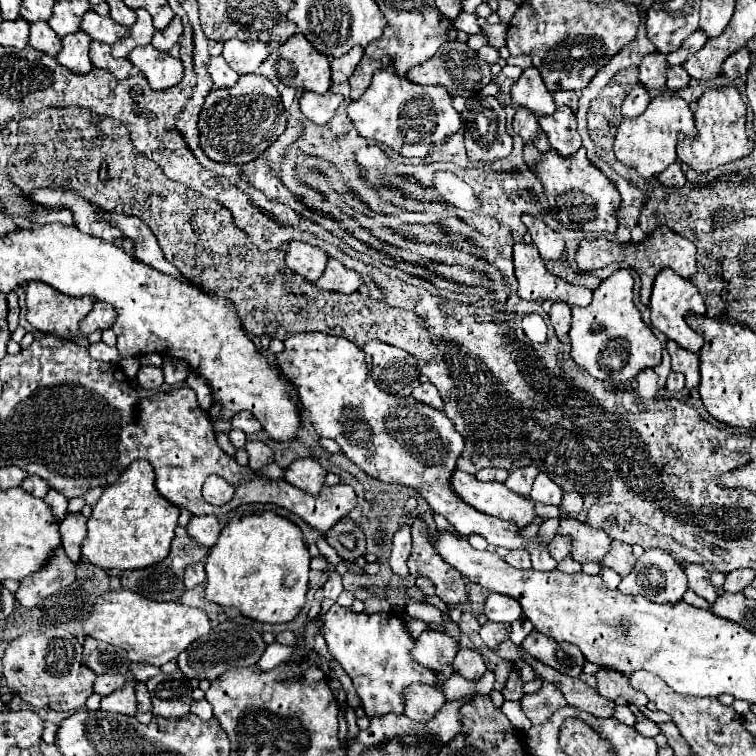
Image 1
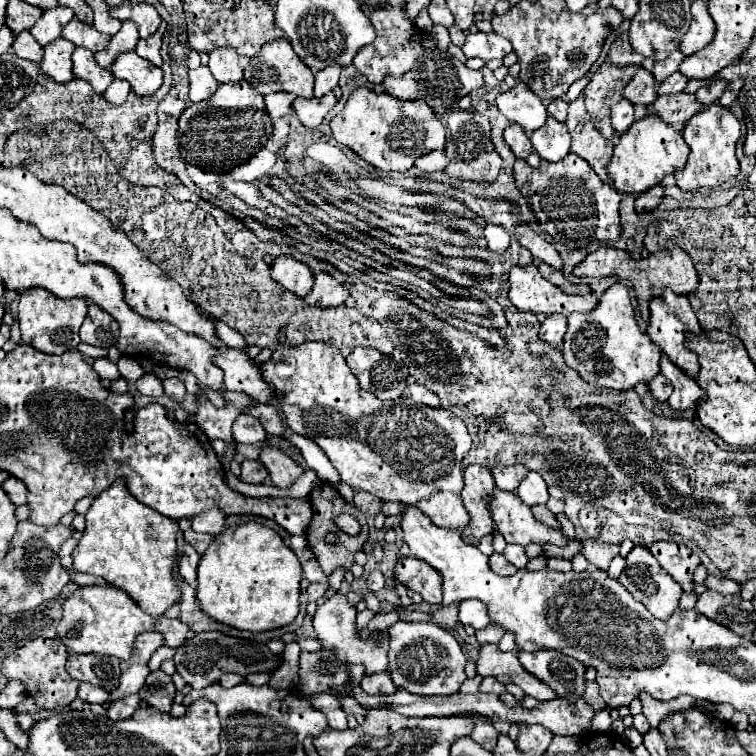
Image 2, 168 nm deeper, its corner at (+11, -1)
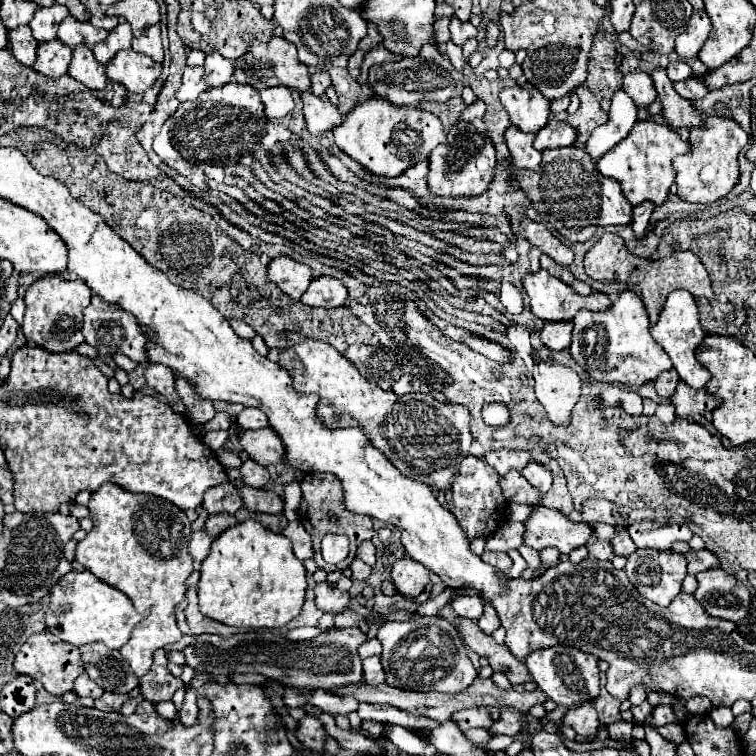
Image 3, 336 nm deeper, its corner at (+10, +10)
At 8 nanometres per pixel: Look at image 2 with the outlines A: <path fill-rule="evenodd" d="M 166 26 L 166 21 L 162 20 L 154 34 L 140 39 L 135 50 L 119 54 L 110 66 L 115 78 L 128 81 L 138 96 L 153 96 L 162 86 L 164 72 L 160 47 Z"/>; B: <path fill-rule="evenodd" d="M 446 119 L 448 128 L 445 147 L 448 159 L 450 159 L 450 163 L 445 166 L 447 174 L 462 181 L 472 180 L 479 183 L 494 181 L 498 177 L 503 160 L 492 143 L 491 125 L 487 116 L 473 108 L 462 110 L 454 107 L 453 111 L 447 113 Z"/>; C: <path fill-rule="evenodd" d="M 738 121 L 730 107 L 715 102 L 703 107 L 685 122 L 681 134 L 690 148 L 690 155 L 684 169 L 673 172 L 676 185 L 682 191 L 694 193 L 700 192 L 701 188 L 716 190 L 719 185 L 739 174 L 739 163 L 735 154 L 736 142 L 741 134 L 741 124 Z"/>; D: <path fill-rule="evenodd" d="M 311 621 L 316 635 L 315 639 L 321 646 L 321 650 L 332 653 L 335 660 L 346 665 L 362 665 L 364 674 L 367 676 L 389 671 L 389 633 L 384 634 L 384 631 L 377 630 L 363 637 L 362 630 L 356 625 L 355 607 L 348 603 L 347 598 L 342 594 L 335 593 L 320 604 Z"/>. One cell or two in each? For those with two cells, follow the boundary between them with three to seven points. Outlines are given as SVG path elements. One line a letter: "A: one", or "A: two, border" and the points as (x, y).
A: two, border (135, 50), (147, 59), (160, 67)
B: one
C: one
D: one

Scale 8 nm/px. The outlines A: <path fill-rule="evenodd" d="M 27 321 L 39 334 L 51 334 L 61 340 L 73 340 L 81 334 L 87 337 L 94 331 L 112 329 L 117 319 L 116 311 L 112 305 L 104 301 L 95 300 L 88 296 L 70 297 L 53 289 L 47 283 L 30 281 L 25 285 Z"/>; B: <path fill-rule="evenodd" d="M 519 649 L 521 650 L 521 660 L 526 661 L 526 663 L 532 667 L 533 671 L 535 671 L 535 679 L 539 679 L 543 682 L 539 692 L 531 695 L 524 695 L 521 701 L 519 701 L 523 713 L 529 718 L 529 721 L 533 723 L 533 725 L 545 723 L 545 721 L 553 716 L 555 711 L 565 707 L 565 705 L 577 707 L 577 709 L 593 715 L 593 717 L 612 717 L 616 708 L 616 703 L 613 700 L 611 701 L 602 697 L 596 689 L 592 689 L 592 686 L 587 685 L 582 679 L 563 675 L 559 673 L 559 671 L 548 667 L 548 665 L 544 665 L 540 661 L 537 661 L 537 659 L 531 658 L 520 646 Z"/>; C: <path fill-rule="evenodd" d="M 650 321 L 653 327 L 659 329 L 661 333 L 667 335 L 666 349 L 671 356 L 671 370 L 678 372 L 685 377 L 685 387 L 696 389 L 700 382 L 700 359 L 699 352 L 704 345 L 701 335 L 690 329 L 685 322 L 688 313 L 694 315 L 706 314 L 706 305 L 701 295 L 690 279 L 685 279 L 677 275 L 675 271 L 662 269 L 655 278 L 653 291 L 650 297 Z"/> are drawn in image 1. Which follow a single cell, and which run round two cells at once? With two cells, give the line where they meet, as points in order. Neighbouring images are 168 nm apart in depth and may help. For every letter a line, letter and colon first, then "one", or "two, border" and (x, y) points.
A: two, border (96, 300), (90, 311), (80, 321), (80, 333)
B: two, border (543, 682), (550, 682), (562, 694), (568, 704)
C: two, border (669, 340), (674, 340), (683, 348), (698, 353)

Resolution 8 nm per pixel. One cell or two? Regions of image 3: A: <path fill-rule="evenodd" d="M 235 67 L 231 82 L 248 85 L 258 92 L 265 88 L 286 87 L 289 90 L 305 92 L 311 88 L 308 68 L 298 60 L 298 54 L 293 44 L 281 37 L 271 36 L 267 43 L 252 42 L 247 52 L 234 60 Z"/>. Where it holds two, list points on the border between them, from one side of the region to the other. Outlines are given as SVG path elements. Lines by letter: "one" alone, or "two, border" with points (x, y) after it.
A: one

